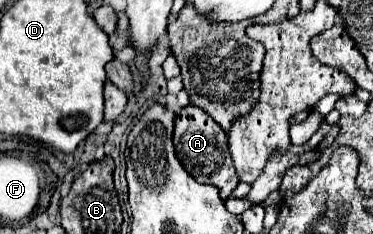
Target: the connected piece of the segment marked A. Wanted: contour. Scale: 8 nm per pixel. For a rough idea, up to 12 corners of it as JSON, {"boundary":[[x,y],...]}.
{"boundary":[[205,111],[177,115],[175,151],[187,173],[225,201],[239,177],[227,133]]}

